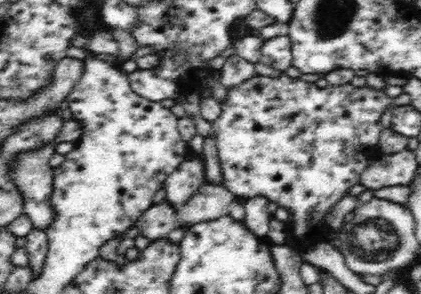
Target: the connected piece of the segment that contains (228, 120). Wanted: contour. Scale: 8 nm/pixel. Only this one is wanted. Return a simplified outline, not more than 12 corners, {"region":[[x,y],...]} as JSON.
{"region":[[284,72],[227,90],[224,187],[300,251],[381,154],[385,90]]}

